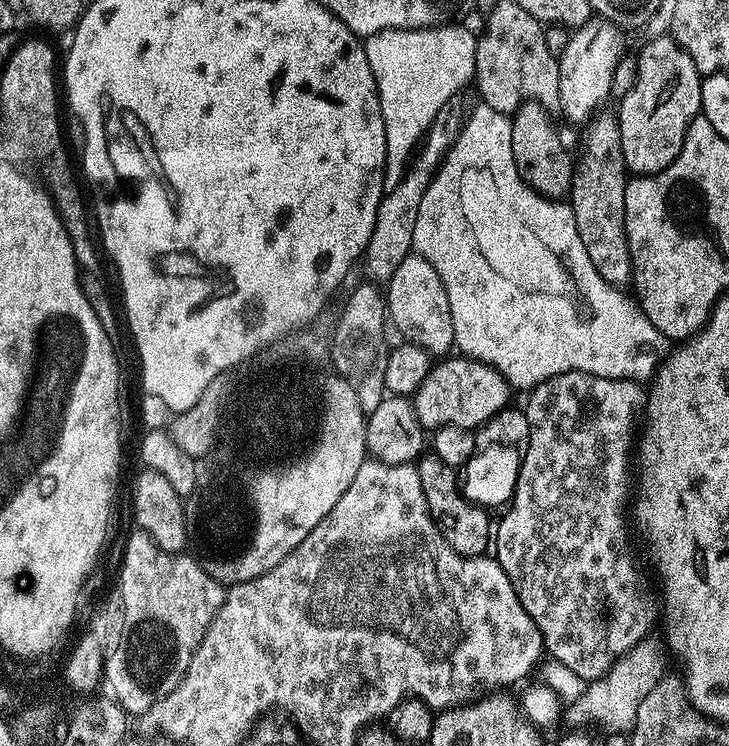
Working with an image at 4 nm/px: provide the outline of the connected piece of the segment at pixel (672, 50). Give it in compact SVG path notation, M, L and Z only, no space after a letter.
M671 35L656 36L636 56L636 81L627 94L619 97L620 137L622 150L625 152L624 164L629 170L635 169L636 160L632 152L656 152L655 171L666 170L678 158L682 150L682 142L686 138L686 130L695 116L701 115L700 110L700 82L702 73L694 66L690 54L680 47Z

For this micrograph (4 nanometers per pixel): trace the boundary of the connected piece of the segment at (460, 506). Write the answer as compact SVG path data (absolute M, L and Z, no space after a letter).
M435 454L421 455L416 464L418 478L422 482L422 494L433 520L440 527L444 541L460 556L483 556L490 548L489 513L479 504L465 498L461 491L461 477L457 469L451 468Z

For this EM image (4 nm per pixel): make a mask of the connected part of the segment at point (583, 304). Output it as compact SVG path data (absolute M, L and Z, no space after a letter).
M480 106L469 118L468 125L459 129L455 143L437 168L422 198L422 206L418 206L418 222L414 222L412 246L415 255L426 258L426 262L430 262L434 270L438 270L438 278L442 278L442 286L446 286L446 298L450 298L450 318L454 318L455 347L461 348L464 351L461 353L467 359L480 360L498 370L498 374L502 374L504 381L513 389L531 390L542 382L567 372L589 372L602 378L648 382L655 376L661 359L670 351L670 341L652 325L650 318L646 318L635 299L629 293L627 296L617 285L602 278L598 270L594 270L594 262L590 262L590 254L586 254L586 246L582 246L582 238L578 238L578 226L574 222L571 203L539 196L518 174L518 166L514 166L512 121L509 113Z

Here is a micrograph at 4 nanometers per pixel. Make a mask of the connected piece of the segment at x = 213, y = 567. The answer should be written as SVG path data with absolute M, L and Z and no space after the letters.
M339 376L328 396L325 433L319 447L297 468L288 473L276 474L273 478L261 480L256 487L256 504L259 505L259 531L255 548L248 551L244 560L232 560L232 564L203 564L206 574L225 586L250 582L278 566L286 554L290 554L334 510L334 502L346 494L346 486L354 482L354 474L363 466L368 447L366 446L366 413L358 406L350 382Z

